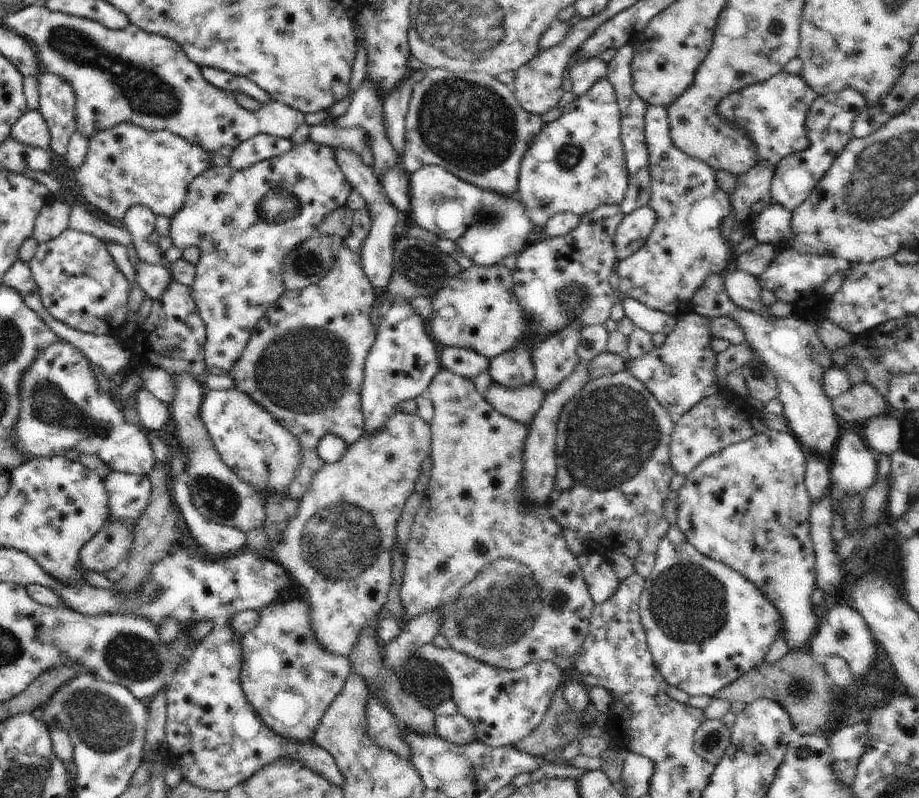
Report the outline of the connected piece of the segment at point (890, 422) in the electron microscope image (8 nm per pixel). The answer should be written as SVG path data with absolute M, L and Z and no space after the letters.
M893 413L876 416L861 425L861 437L869 448L890 456L900 449L903 437L902 425L898 416Z

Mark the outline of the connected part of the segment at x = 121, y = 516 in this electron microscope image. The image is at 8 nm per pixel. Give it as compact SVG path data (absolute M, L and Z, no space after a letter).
M111 471L103 478L102 486L110 494L110 521L120 520L126 526L136 526L150 504L149 476Z

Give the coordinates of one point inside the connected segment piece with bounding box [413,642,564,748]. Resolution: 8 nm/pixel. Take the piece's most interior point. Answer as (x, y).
(505, 706)

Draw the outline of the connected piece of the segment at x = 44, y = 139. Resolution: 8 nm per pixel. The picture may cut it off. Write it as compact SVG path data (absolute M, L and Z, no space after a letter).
M39 110L26 111L26 114L12 126L9 136L22 144L51 151L52 140L50 140L48 124Z

